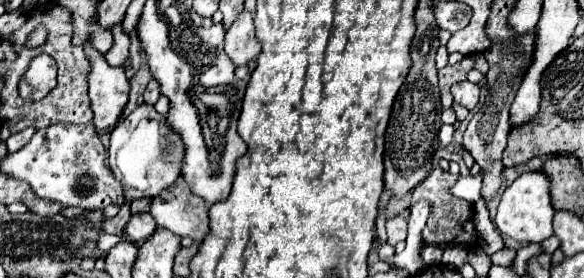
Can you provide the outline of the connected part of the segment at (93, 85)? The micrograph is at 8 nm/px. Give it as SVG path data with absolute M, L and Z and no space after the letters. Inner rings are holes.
M90 43L84 45L92 71L88 75L90 83L90 107L94 111L94 129L96 133L108 133L118 125L118 117L122 115L128 103L128 77L124 67L108 67L104 55L98 55Z

